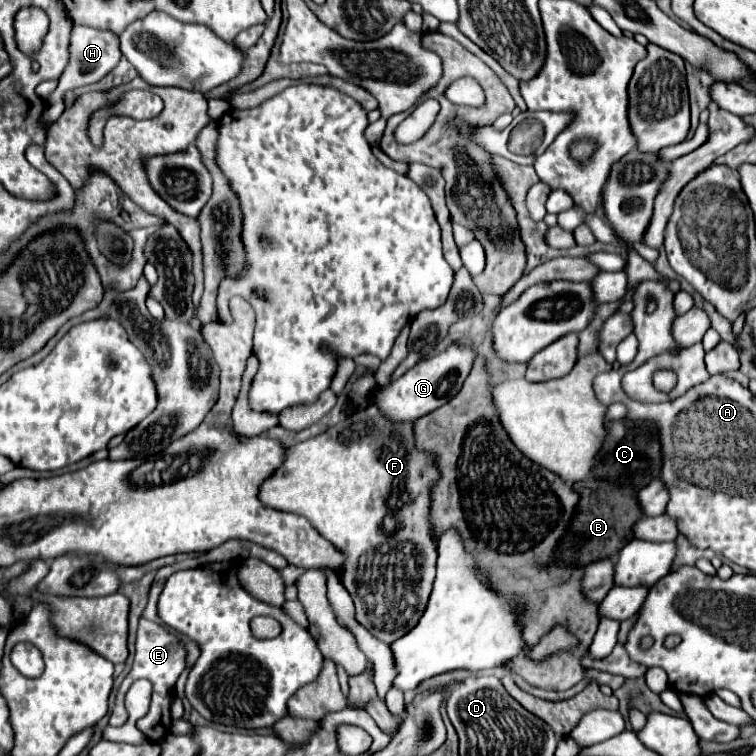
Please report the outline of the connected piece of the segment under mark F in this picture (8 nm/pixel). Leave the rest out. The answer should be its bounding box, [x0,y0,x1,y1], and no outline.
[259,407,437,643]

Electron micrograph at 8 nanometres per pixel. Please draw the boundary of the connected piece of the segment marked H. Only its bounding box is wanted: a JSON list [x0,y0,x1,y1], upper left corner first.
[43,25,121,123]

